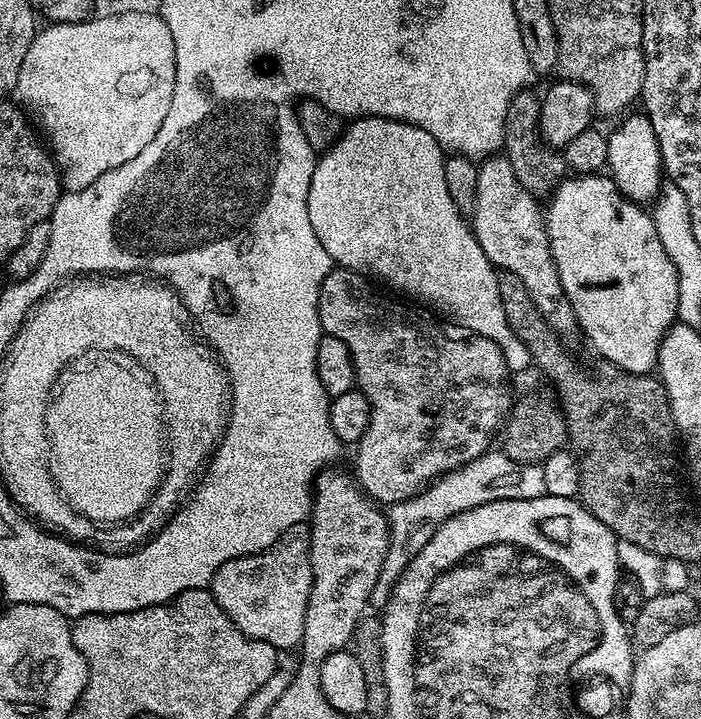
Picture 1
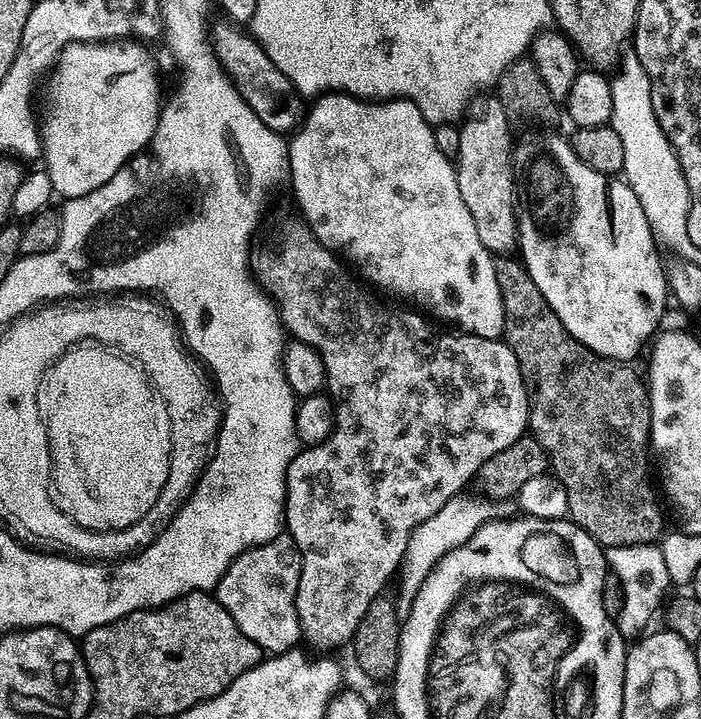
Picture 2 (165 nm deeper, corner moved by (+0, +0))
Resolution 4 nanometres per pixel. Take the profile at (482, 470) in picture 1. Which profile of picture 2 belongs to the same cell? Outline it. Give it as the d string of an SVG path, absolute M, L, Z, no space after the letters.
M461 494L450 498L450 502L446 502L446 506L442 506L442 510L438 510L438 514L434 514L434 518L428 518L422 526L418 526L414 530L414 534L406 546L402 565L404 582L400 588L402 598L400 597L396 606L396 613L399 614L402 622L408 619L412 609L412 600L418 594L422 582L426 582L426 578L432 573L432 569L436 567L437 562L447 552L453 552L455 548L463 547L467 540L488 521L508 518L513 515L514 504L512 500L490 501L486 498L479 498L480 500L478 500L476 498L470 499L467 496Z

